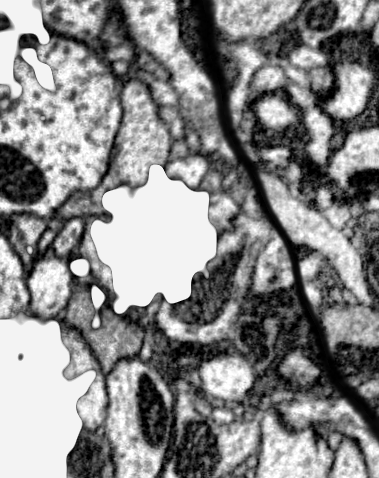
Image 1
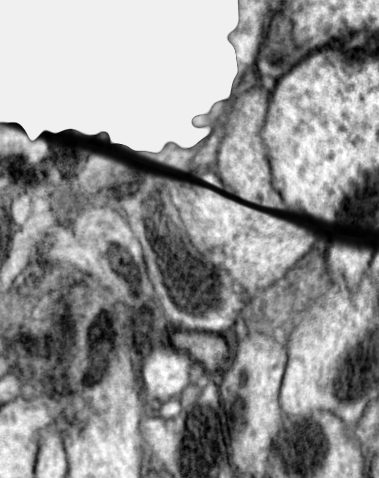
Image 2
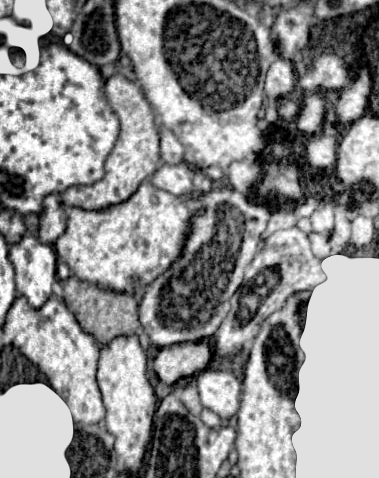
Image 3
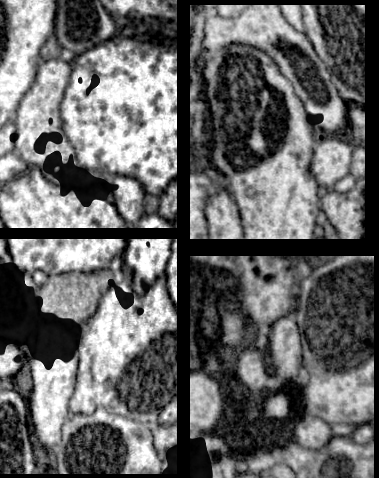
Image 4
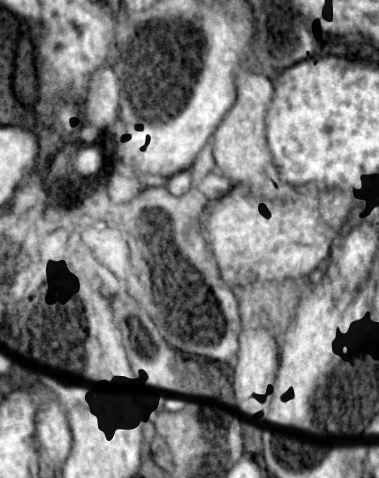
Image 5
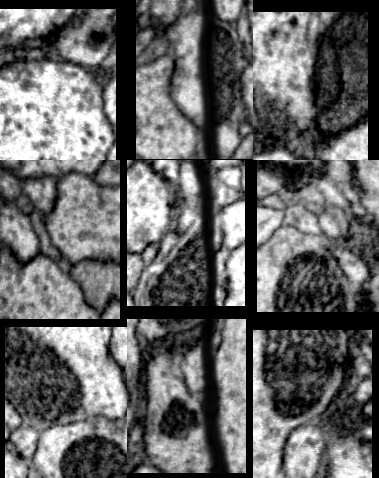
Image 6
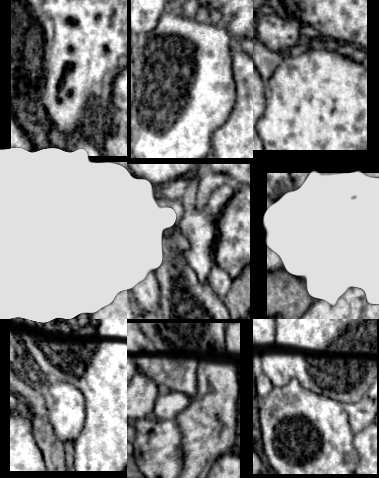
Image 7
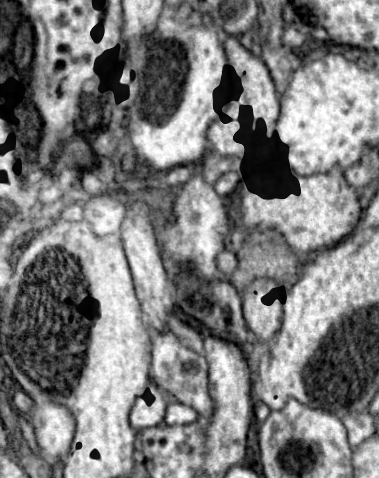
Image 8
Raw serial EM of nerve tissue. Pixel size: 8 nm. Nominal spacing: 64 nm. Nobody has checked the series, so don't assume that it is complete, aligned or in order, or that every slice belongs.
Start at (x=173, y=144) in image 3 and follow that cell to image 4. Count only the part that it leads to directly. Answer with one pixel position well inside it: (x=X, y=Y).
(x=4, y=140)

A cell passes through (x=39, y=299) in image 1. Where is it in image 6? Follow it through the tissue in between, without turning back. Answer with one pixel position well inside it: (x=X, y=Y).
(x=16, y=232)

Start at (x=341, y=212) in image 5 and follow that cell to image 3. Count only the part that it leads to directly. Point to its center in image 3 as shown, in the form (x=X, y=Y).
(x=52, y=220)

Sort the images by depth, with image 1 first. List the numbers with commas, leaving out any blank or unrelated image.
1, 2, 3, 4, 5, 6, 7, 8

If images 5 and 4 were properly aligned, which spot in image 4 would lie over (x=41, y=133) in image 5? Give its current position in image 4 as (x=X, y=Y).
(x=227, y=378)

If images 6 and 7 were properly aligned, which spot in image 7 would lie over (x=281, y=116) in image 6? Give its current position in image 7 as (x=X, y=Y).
(x=78, y=107)

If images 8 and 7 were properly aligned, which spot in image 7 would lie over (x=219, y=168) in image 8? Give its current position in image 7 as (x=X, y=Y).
(x=214, y=181)

